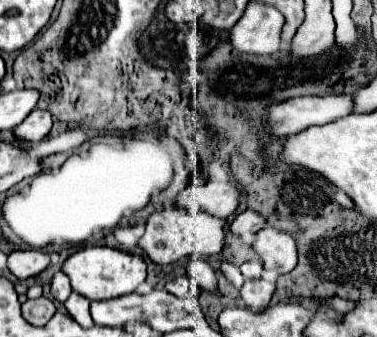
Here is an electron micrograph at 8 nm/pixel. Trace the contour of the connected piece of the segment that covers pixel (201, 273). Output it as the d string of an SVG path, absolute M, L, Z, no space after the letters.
M190 257L190 261L186 263L186 273L194 285L204 287L210 293L216 291L216 285L218 285L216 271L204 257Z

